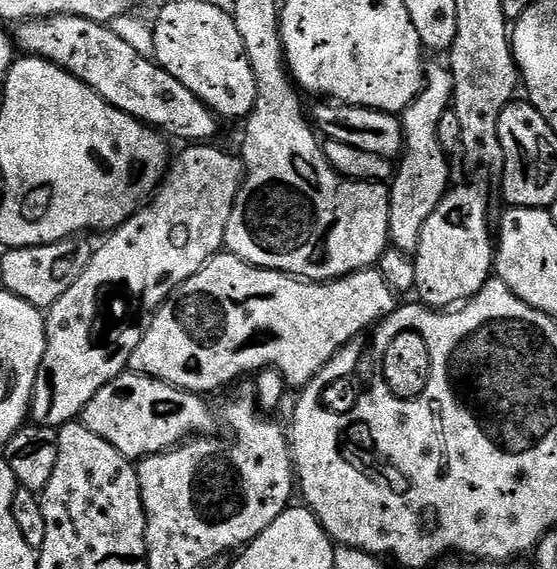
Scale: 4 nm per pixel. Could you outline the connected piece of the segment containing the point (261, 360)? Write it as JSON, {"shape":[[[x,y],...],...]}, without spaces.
{"shape":[[[220,252],[196,274],[189,276],[189,280],[182,282],[150,315],[141,344],[137,344],[129,366],[134,373],[158,378],[200,396],[210,395],[210,390],[219,390],[222,386],[230,387],[239,380],[234,378],[242,374],[251,376],[268,368],[277,371],[288,387],[302,388],[310,384],[329,360],[333,360],[337,351],[378,326],[396,305],[395,291],[385,284],[377,268],[358,270],[343,278],[334,278],[332,282],[317,283],[293,278],[280,270],[251,266],[236,254]]]}

